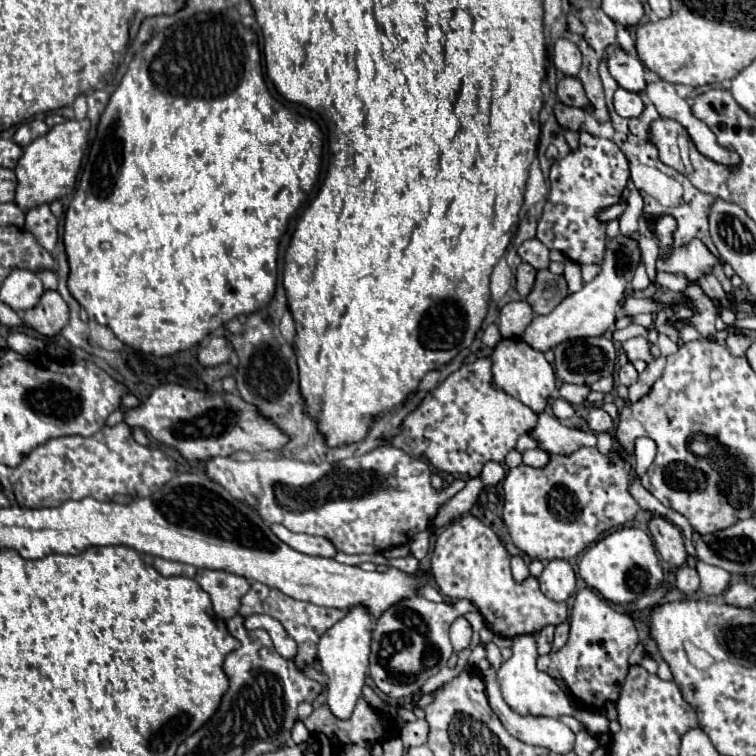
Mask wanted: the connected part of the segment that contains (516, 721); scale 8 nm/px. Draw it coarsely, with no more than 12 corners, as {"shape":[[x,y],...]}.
{"shape":[[487,645],[485,695],[503,727],[529,745],[565,755],[575,733],[553,717],[519,715],[501,695],[501,651]]}

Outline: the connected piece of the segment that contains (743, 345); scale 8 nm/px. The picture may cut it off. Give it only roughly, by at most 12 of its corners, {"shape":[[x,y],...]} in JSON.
{"shape":[[741,333],[727,335],[731,355],[745,355],[749,341]]}

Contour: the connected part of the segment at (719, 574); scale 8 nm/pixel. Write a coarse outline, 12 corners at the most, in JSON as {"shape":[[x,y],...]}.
{"shape":[[697,561],[701,591],[721,595],[731,581],[727,571]]}

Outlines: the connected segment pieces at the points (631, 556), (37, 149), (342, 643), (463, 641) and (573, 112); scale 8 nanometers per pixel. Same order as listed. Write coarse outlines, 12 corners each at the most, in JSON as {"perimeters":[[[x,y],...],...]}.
{"perimeters":[[[621,527],[579,557],[587,587],[633,603],[663,581],[651,537]],[[69,119],[25,147],[15,167],[21,209],[75,189],[85,121]],[[353,607],[319,641],[327,705],[349,719],[365,687],[373,617]],[[465,617],[451,625],[451,643],[459,653],[471,645],[473,629]],[[557,101],[553,105],[561,127],[579,131],[585,111]]]}

